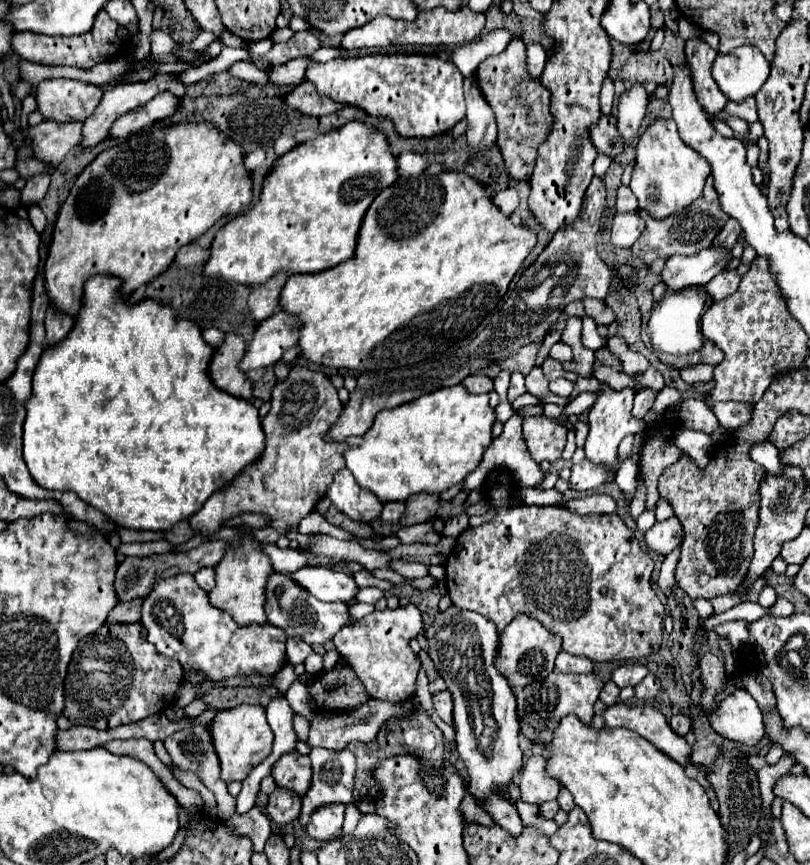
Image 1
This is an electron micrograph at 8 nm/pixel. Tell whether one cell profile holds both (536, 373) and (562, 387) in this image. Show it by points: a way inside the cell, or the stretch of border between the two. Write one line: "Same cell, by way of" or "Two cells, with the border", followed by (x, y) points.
Two cells, with the border (547, 383), (547, 387), (550, 390), (552, 390), (552, 392), (555, 395), (564, 398), (569, 398)

